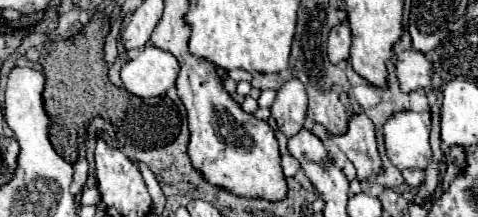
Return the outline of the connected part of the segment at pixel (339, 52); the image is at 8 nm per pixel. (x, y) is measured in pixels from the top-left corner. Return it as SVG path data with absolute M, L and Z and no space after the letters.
M344 21L332 27L326 43L326 53L330 63L336 65L342 59L348 59L348 51L350 51L350 25Z

